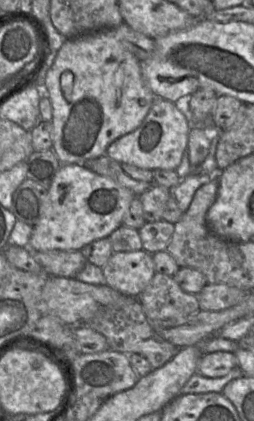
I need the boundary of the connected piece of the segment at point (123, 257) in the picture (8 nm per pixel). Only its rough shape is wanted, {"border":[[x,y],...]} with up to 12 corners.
{"border":[[144,249],[114,252],[107,285],[138,298],[156,274]]}

